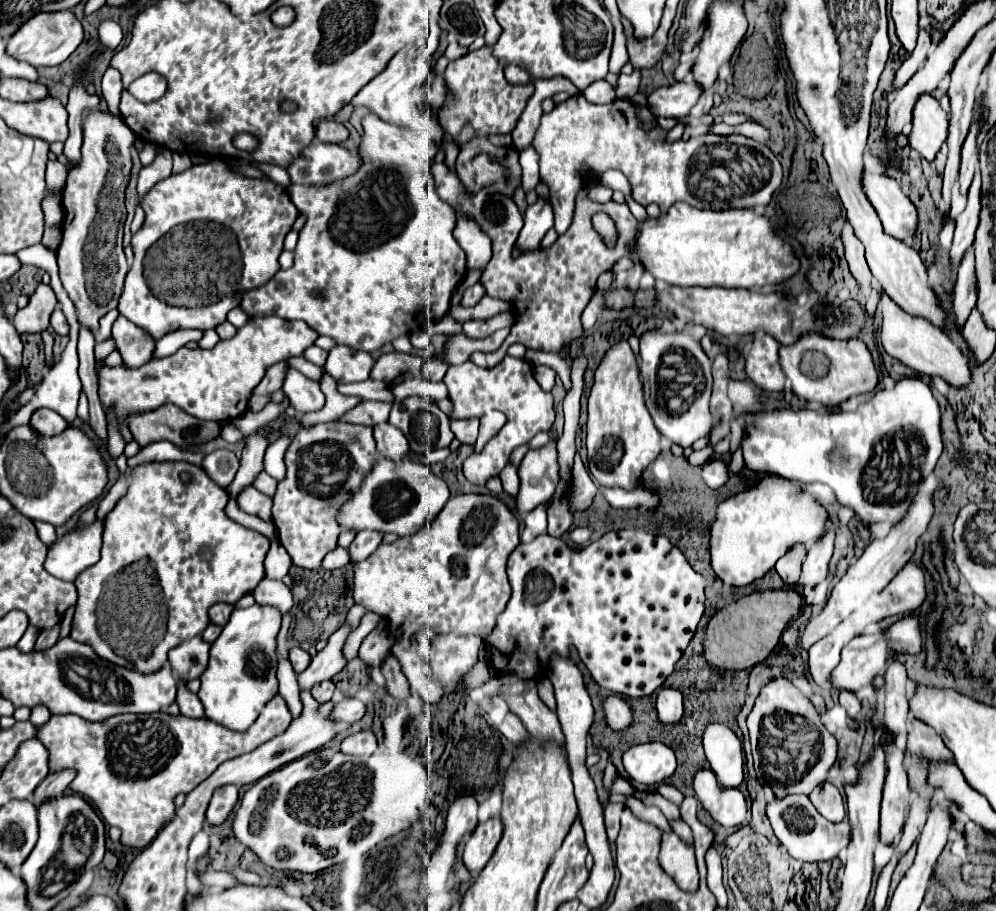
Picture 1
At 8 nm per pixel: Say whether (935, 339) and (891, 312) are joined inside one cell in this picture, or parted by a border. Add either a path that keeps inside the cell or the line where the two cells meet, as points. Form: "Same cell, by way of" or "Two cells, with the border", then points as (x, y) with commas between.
Same cell, by way of (911, 337)

